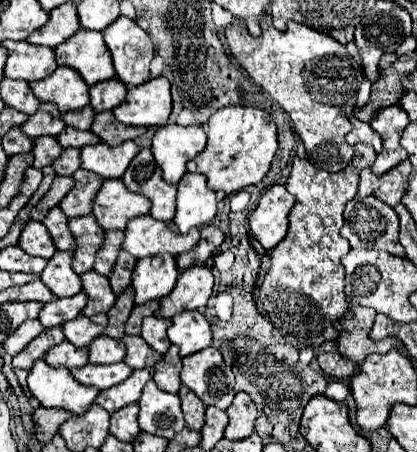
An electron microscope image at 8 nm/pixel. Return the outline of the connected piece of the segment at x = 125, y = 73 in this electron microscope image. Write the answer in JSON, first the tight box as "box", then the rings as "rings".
{"box":[103,17,155,85],"rings":[[[119,17],[107,31],[103,31],[103,39],[113,55],[113,65],[117,77],[127,85],[141,85],[149,79],[149,63],[155,55],[153,41],[143,31],[135,19]]]}

